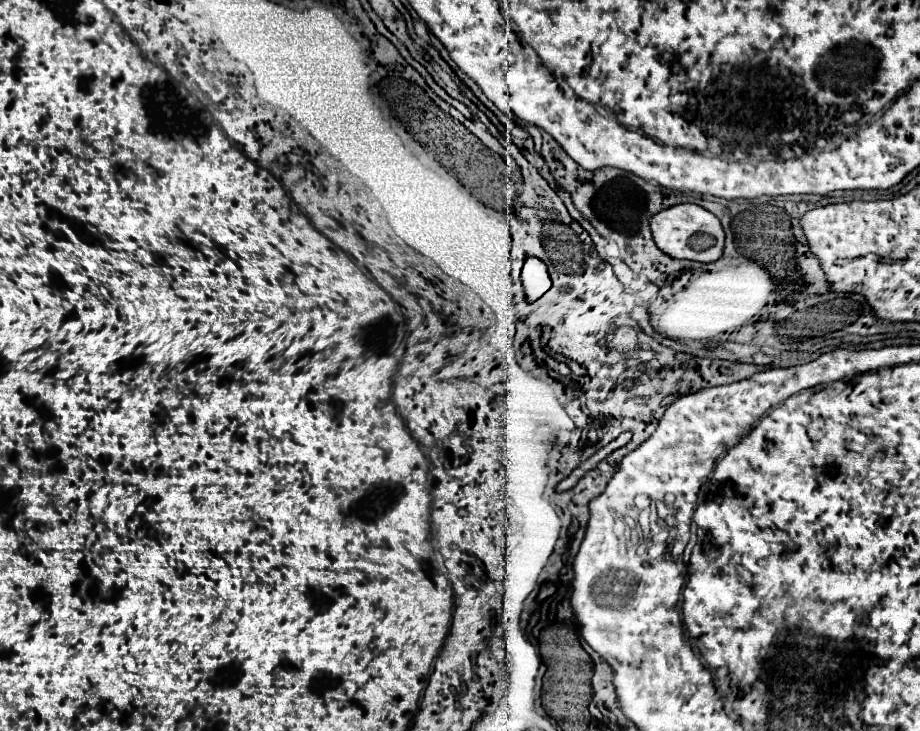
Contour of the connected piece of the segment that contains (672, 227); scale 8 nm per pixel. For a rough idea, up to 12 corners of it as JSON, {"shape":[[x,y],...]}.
{"shape":[[680,203],[650,219],[670,257],[714,263],[724,253],[716,215]]}

